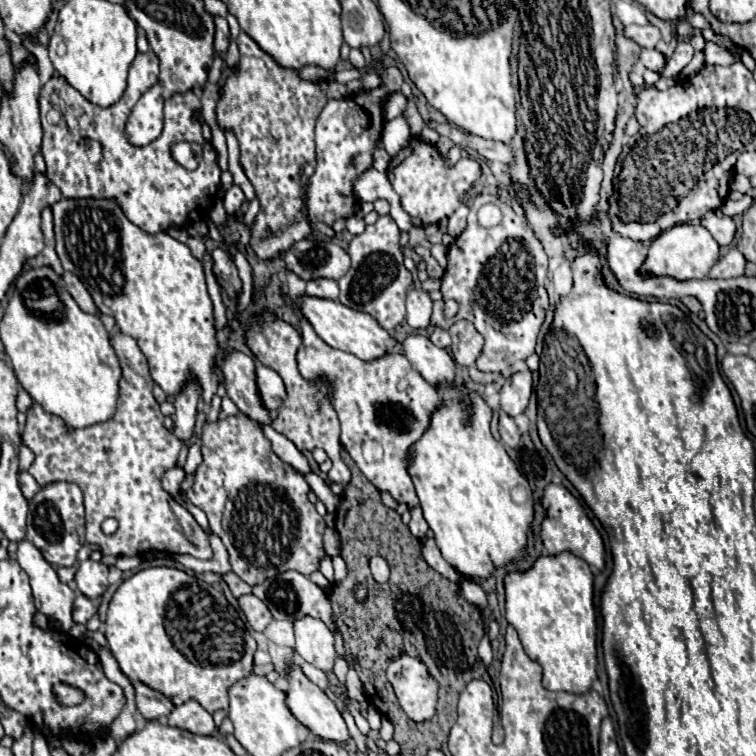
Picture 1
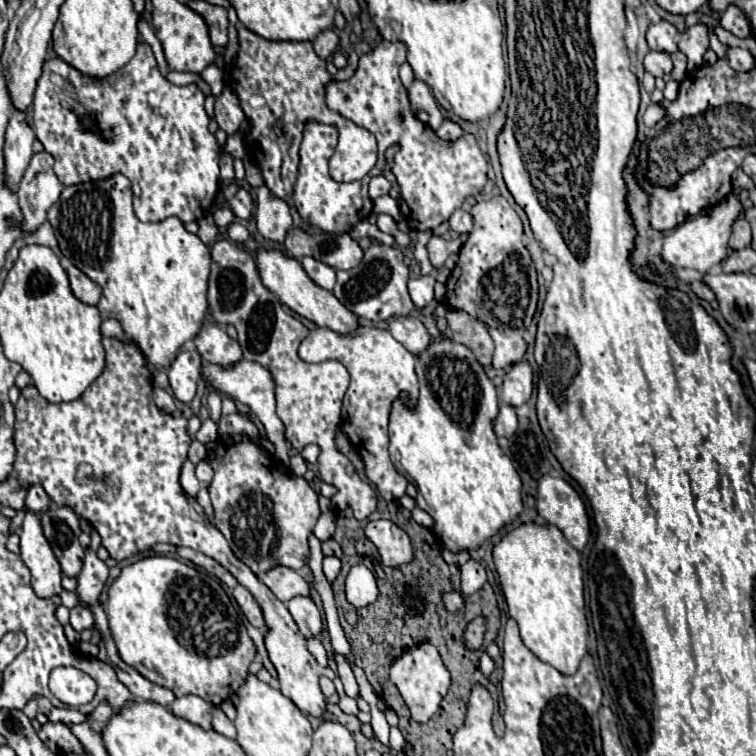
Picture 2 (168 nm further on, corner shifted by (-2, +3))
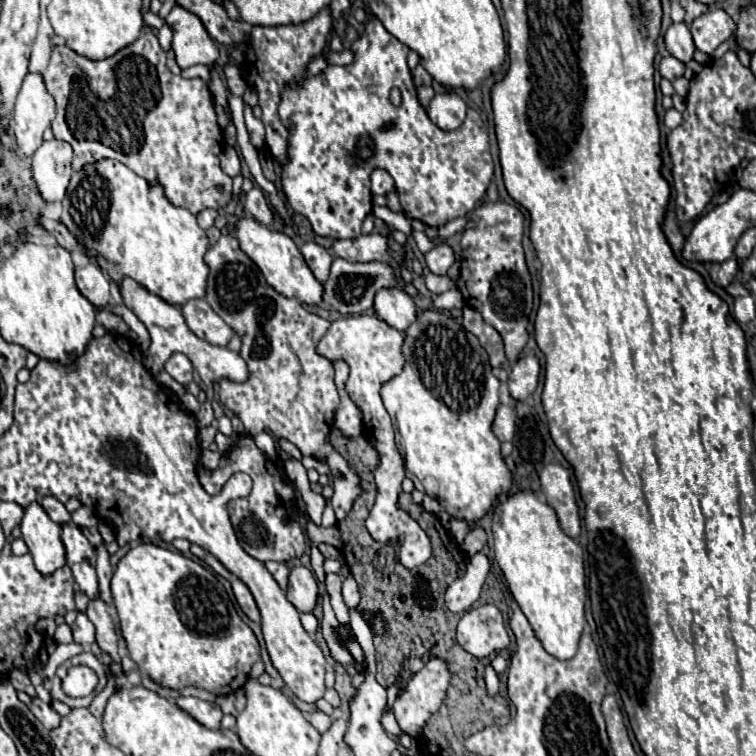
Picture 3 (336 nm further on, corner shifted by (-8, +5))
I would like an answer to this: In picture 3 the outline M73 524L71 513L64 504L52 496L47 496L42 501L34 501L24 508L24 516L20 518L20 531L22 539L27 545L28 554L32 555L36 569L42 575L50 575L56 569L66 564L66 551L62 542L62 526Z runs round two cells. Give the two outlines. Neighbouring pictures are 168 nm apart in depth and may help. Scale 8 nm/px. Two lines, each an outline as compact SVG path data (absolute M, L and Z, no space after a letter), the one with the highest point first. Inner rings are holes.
M47 496L39 503L54 523L58 523L61 526L73 524L71 513L68 512L68 509L58 499Z
M34 501L24 508L19 525L28 554L32 555L36 569L42 575L50 575L66 564L62 526L50 519L39 502Z

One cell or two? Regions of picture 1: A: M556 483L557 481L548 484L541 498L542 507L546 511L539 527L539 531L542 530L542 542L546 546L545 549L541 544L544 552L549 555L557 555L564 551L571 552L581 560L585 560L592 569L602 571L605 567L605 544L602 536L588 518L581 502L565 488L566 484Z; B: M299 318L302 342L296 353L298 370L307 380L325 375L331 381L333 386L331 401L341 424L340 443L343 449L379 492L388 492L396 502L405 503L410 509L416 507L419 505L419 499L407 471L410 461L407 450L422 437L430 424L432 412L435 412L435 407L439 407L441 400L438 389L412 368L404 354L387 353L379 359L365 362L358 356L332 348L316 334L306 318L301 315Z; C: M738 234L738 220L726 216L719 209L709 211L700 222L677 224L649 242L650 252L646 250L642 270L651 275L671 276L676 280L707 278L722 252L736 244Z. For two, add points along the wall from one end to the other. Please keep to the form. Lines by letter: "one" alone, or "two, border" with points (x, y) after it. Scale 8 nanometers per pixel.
A: one
B: one
C: two, border (700, 221), (712, 236), (723, 250)

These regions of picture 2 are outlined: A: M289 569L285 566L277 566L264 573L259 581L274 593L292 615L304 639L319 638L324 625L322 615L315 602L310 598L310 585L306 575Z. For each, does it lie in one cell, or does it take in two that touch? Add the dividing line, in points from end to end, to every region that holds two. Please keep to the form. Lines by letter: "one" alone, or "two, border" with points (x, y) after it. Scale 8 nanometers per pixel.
A: two, border (309, 597), (298, 595), (286, 604)

